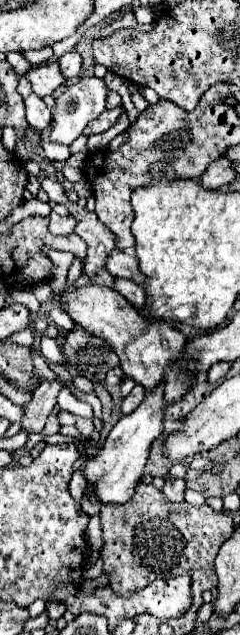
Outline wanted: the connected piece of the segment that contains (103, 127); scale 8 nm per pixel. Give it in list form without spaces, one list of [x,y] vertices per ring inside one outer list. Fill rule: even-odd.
[[[117,107],[117,109],[109,109],[109,111],[103,111],[93,123],[89,123],[87,127],[85,127],[85,131],[83,131],[83,135],[95,135],[95,133],[103,133],[103,131],[107,131],[111,125],[115,125],[117,123],[117,119],[119,119],[119,115],[123,113],[123,107]]]

